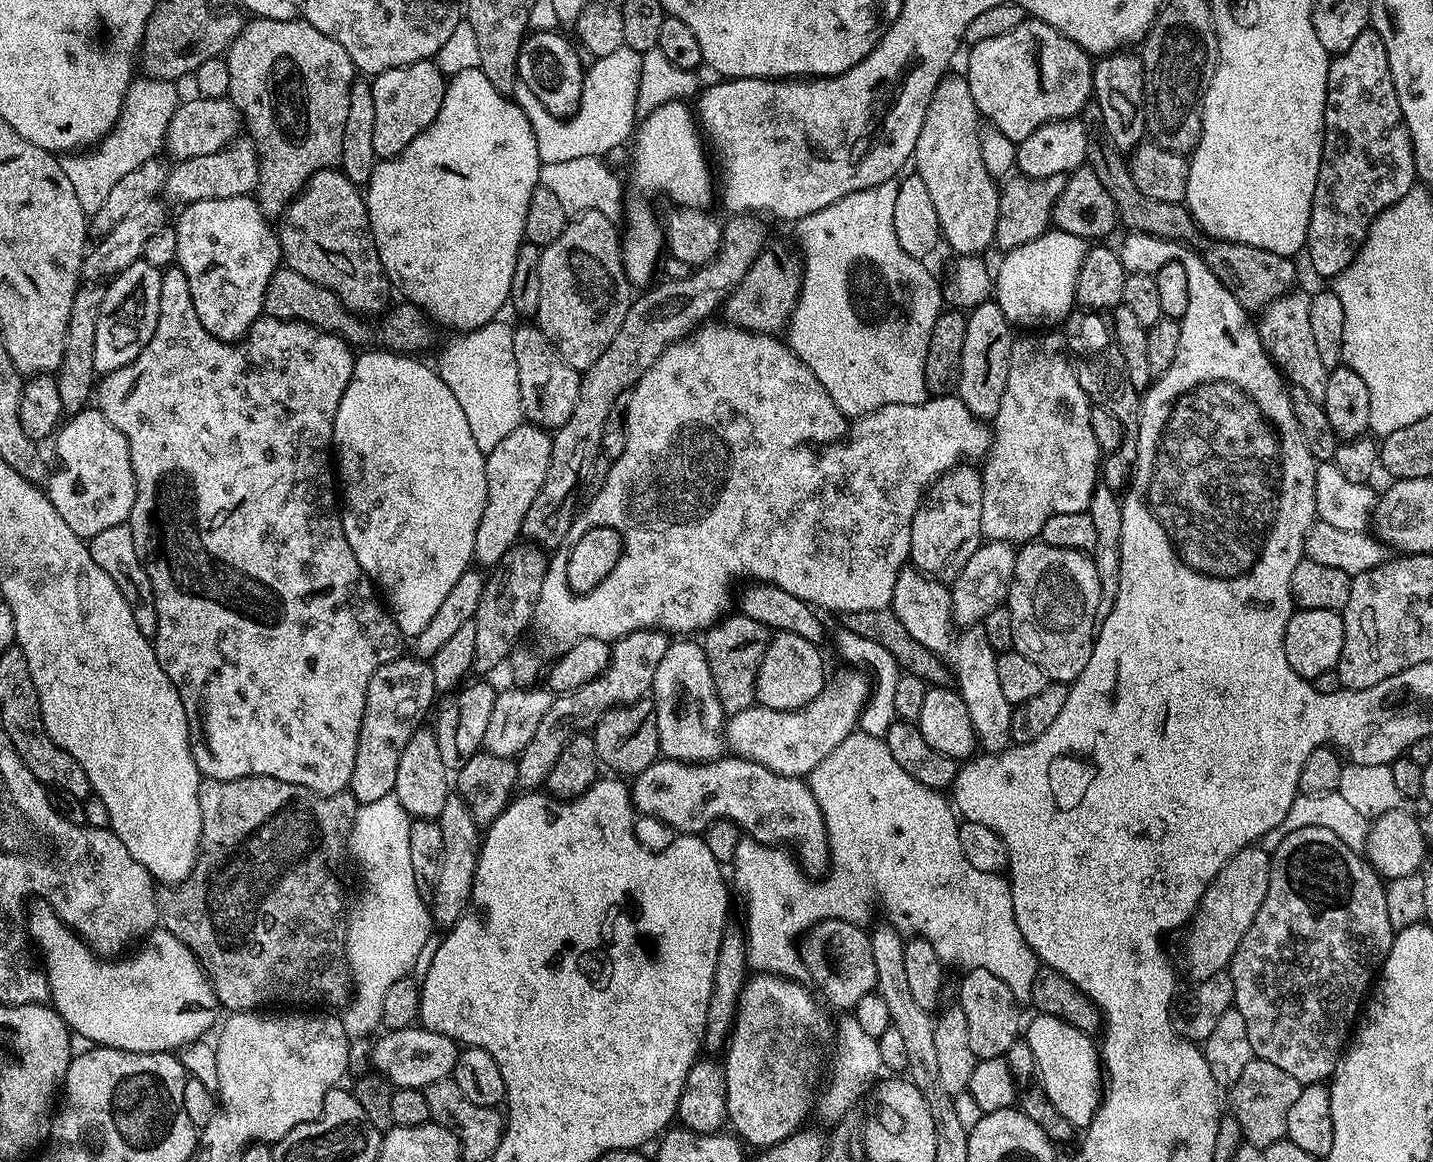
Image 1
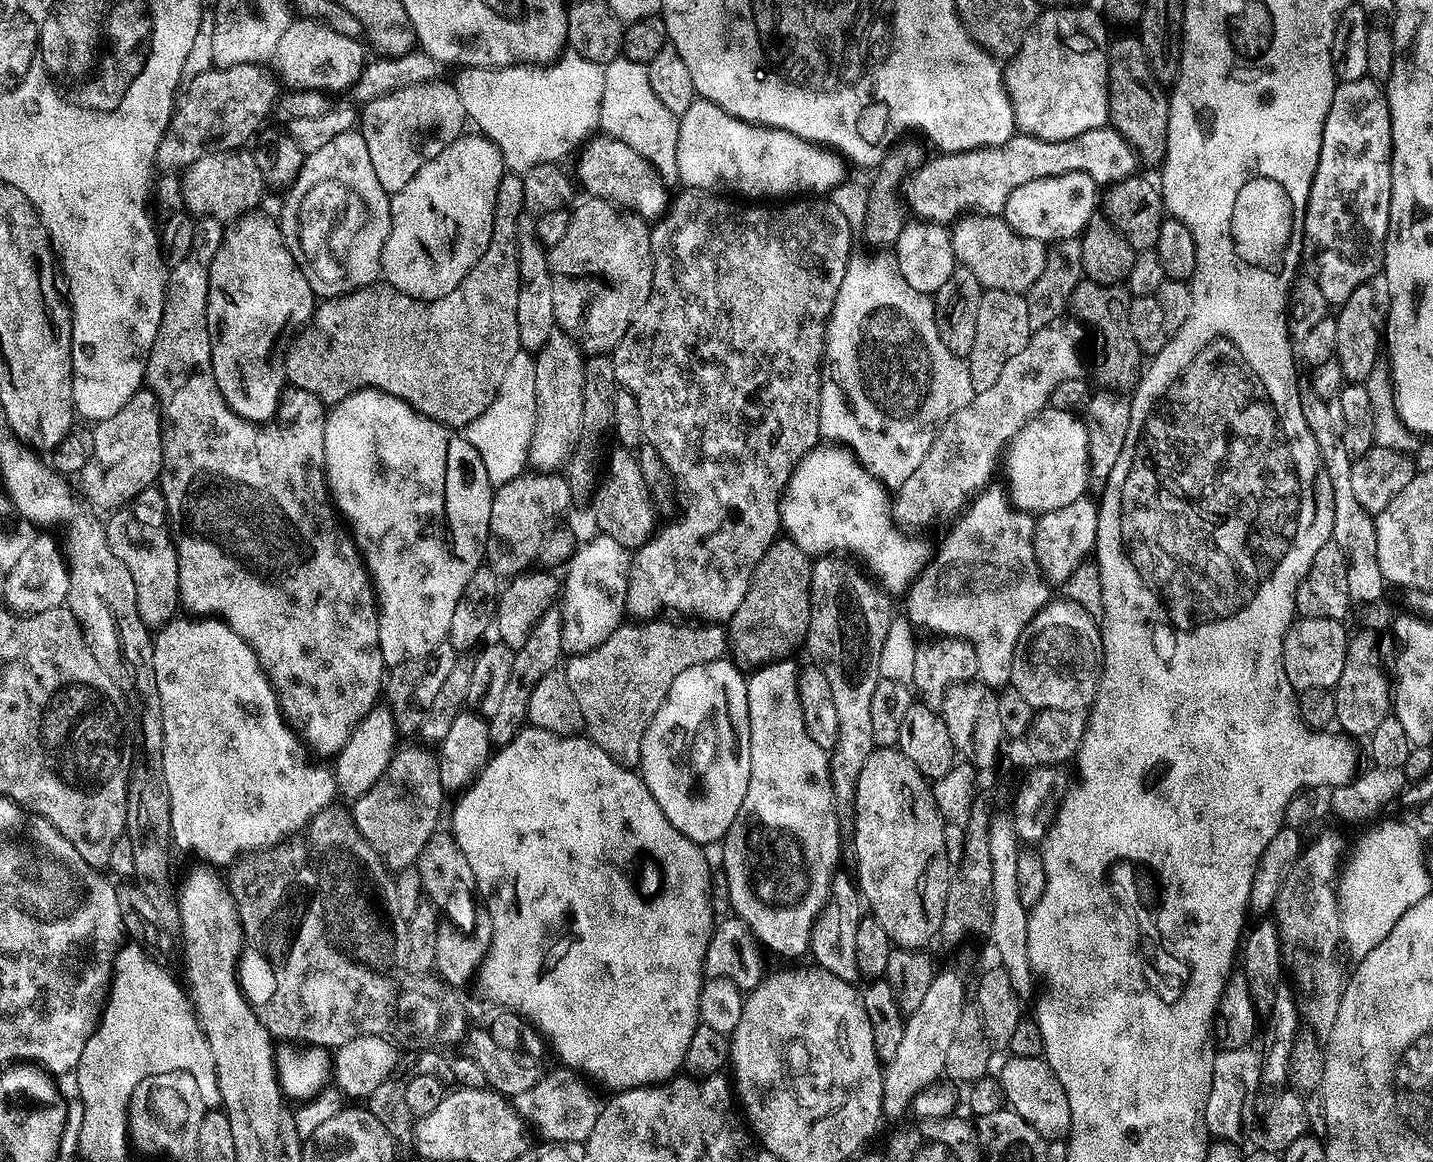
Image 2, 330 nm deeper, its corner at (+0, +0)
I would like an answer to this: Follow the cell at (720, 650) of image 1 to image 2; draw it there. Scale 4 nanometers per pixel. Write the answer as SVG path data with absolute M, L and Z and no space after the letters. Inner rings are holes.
M787 538L773 539L764 549L756 565L756 570L753 572L752 580L746 590L746 598L742 598L742 606L738 606L738 610L734 610L731 620L727 621L727 651L730 656L732 652L733 657L731 656L731 659L741 669L755 670L761 668L763 664L771 664L774 660L787 657L798 646L800 648L805 643L805 636L808 632L812 598L808 553L800 549L793 540Z

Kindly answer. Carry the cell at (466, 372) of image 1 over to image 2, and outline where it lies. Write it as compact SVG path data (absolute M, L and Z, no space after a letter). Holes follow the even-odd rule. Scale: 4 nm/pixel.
M521 350L514 354L510 366L492 399L492 405L466 426L466 439L473 453L480 455L482 474L489 484L499 486L521 475L528 461L528 443L536 425L536 374L534 360Z

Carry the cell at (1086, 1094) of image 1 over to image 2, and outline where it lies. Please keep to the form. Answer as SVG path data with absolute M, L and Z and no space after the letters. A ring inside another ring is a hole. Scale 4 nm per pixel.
M1009 1057L998 1074L1005 1101L1019 1116L1034 1126L1038 1134L1045 1139L1058 1140L1067 1137L1071 1131L1069 1102L1060 1081L1053 1075L1047 1063L1039 1057Z

